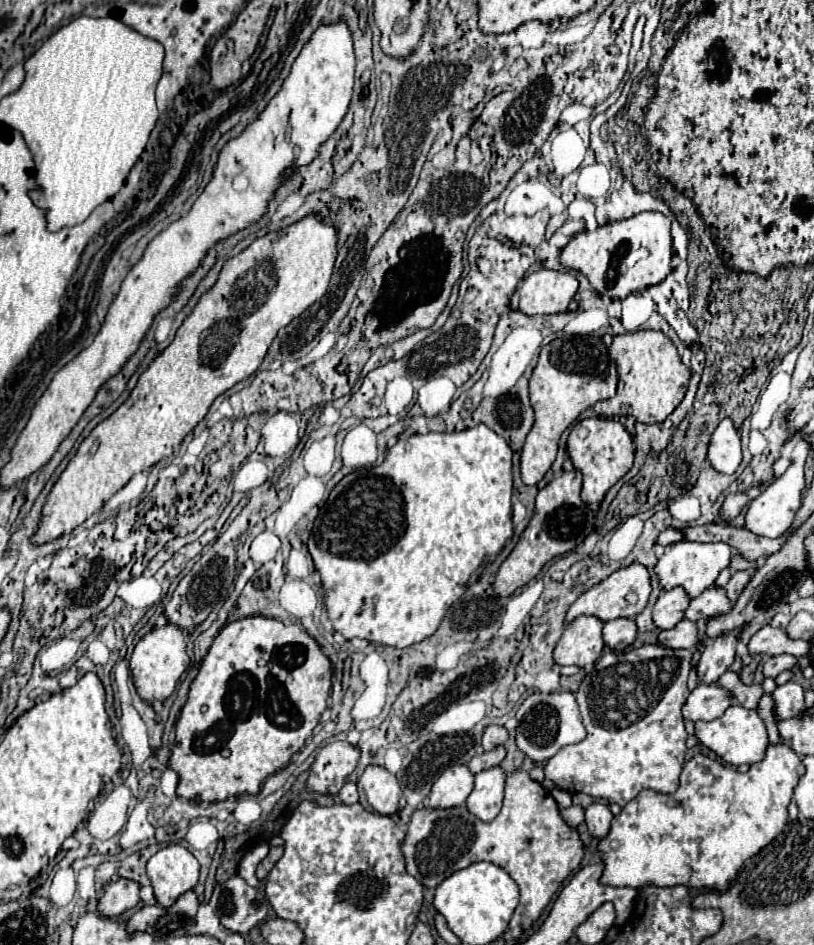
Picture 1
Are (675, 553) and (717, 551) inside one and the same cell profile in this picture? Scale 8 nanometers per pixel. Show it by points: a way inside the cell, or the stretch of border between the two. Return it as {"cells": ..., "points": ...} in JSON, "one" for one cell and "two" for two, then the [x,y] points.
{"cells":"one","points":[[698,550],[718,557]]}

